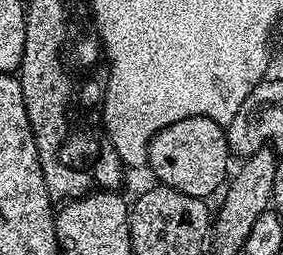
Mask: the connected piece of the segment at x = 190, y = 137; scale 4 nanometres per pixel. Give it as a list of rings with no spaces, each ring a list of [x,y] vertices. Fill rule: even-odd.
[[[207,117],[180,119],[164,127],[164,131],[157,133],[150,141],[146,156],[148,169],[158,176],[155,178],[161,184],[172,187],[184,195],[203,199],[209,198],[209,193],[217,194],[223,188],[228,170],[231,168],[230,159],[232,152],[226,138],[226,129]]]

